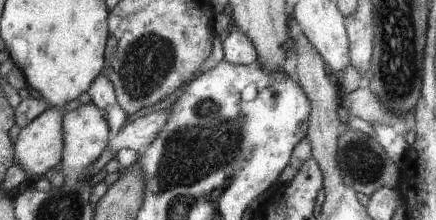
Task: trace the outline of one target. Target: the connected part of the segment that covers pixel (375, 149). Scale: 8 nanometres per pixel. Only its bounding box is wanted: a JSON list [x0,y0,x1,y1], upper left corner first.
[336,127,399,195]

